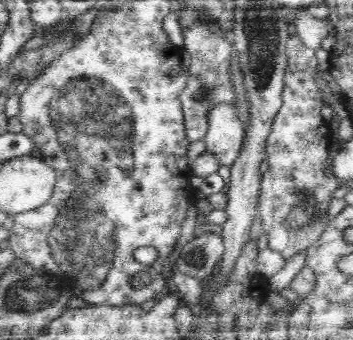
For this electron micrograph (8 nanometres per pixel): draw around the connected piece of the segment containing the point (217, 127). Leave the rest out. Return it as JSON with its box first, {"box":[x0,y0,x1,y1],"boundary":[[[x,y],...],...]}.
{"box":[203,105,244,166],"boundary":[[[216,105],[207,119],[207,134],[203,138],[206,150],[214,154],[220,166],[231,166],[244,141],[241,119],[234,112],[233,105]]]}

